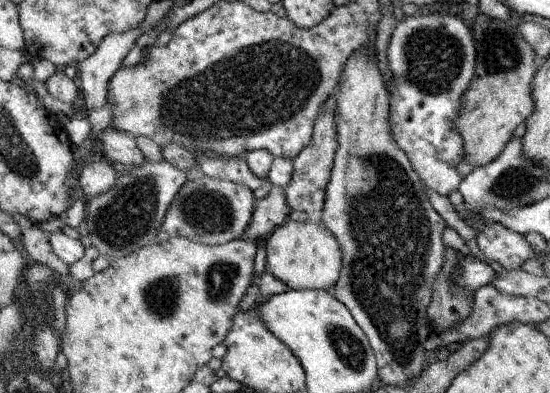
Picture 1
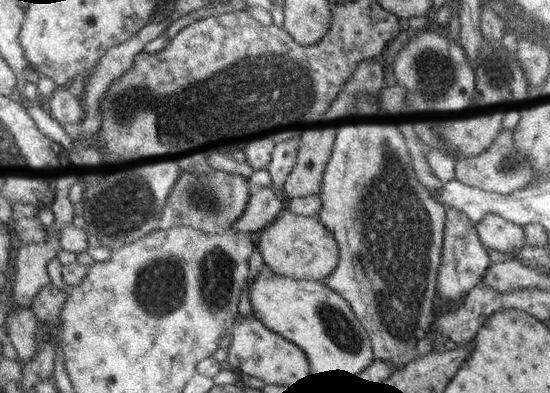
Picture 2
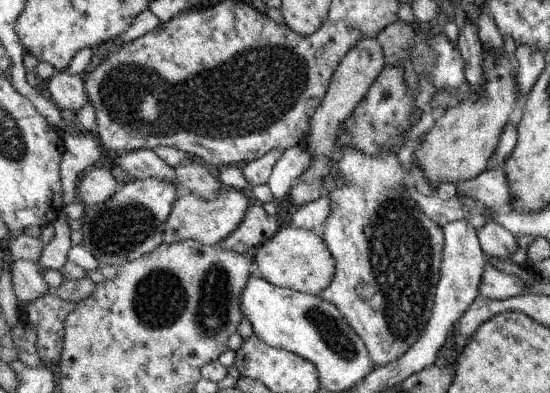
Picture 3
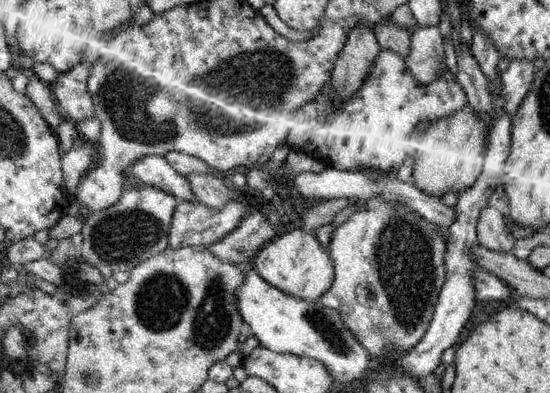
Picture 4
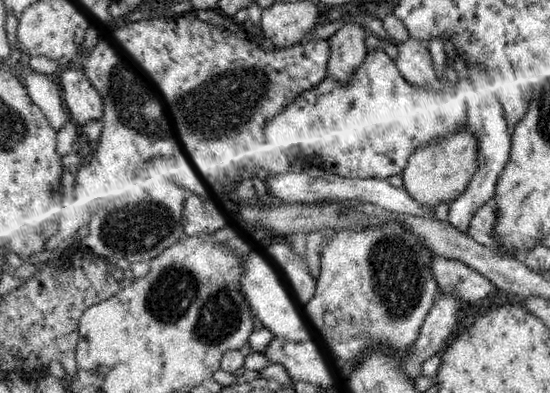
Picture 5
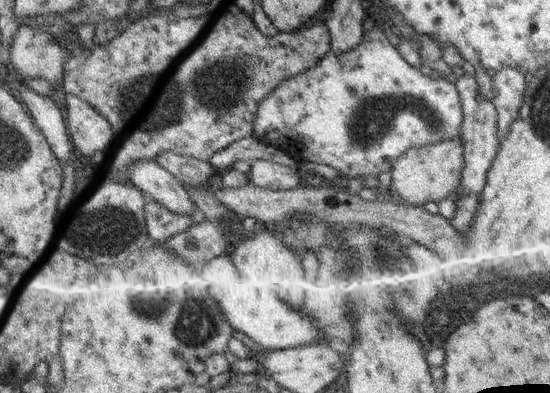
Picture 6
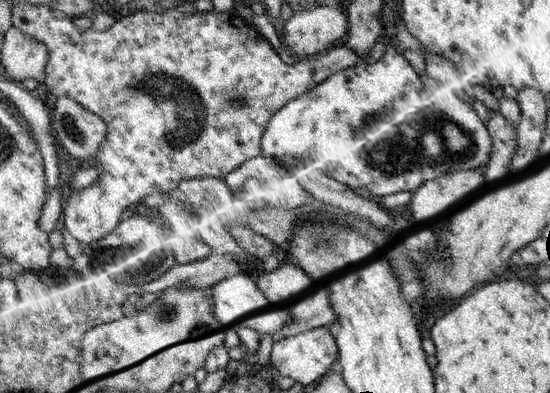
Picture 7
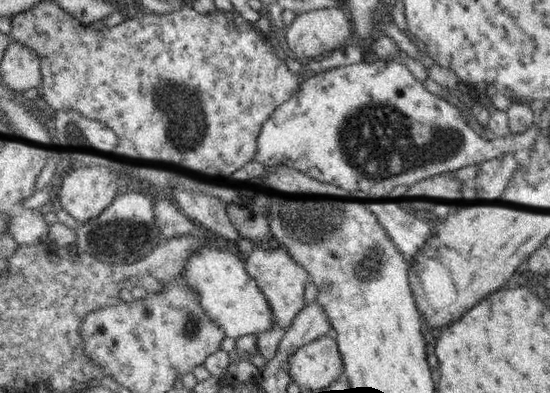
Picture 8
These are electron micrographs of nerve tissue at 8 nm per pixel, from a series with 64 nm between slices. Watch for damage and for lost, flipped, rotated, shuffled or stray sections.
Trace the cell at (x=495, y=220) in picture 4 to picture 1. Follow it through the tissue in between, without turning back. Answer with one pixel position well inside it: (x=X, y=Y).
(x=502, y=245)

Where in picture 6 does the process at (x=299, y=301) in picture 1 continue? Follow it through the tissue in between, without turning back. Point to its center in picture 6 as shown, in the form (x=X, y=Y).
(x=249, y=304)

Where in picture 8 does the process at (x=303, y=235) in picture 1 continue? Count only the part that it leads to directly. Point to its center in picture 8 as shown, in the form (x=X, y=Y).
(x=284, y=282)

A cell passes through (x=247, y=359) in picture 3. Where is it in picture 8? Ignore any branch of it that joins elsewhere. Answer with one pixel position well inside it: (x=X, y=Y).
(x=316, y=366)

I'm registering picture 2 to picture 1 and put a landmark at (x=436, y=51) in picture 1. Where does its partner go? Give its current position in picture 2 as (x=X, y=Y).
(x=437, y=66)

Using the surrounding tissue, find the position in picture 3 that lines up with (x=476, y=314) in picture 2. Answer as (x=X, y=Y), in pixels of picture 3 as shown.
(x=477, y=320)

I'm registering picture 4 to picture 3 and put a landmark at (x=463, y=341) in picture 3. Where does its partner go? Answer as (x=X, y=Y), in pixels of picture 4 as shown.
(x=467, y=342)

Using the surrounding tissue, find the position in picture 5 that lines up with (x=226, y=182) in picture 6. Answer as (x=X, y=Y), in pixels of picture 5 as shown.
(x=235, y=196)

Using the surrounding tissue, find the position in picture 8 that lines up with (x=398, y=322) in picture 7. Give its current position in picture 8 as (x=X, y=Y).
(x=404, y=333)

